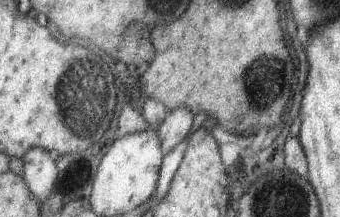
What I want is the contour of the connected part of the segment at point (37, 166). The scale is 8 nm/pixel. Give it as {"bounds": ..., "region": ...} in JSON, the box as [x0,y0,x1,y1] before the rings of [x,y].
{"bounds":[23,147,59,201],"region":[[[32,147],[23,157],[23,169],[25,181],[33,190],[37,199],[45,201],[49,199],[51,191],[57,185],[59,169],[57,161],[51,157],[51,153],[42,147]]]}

